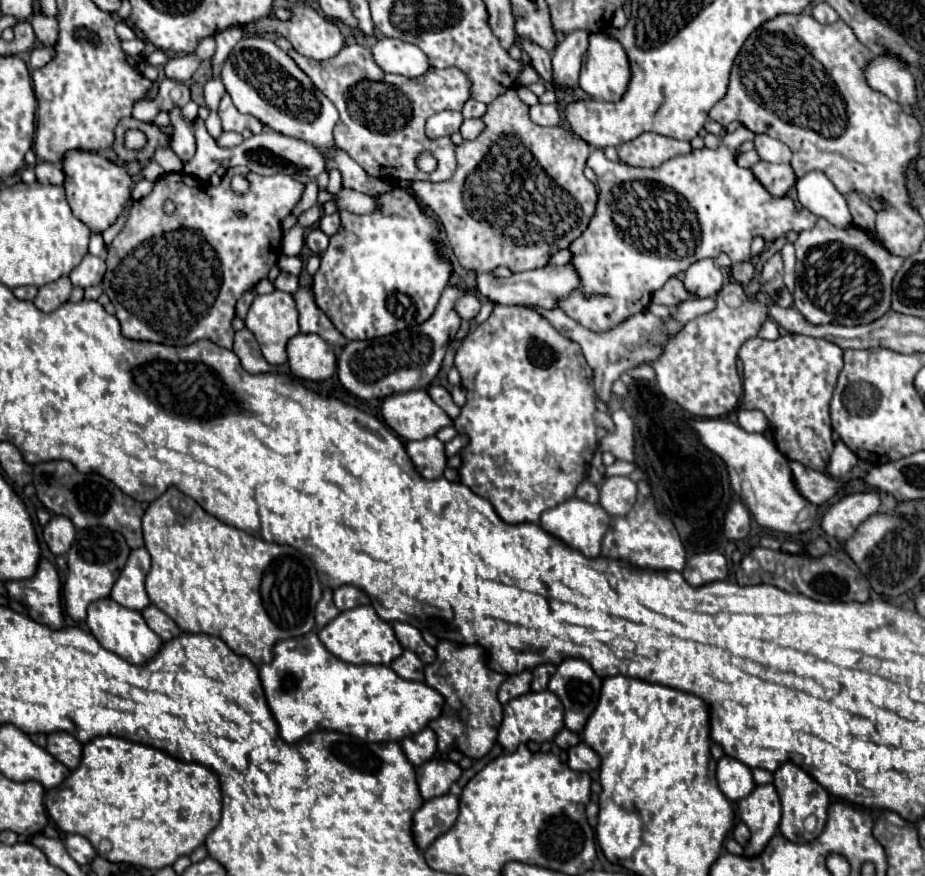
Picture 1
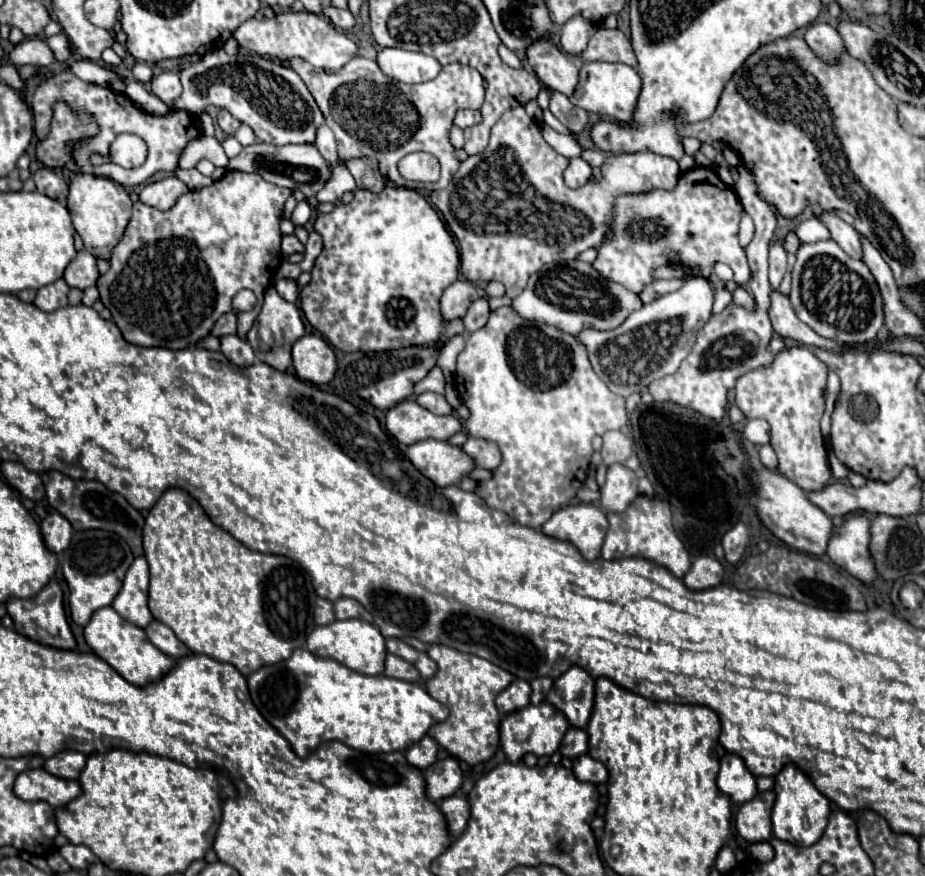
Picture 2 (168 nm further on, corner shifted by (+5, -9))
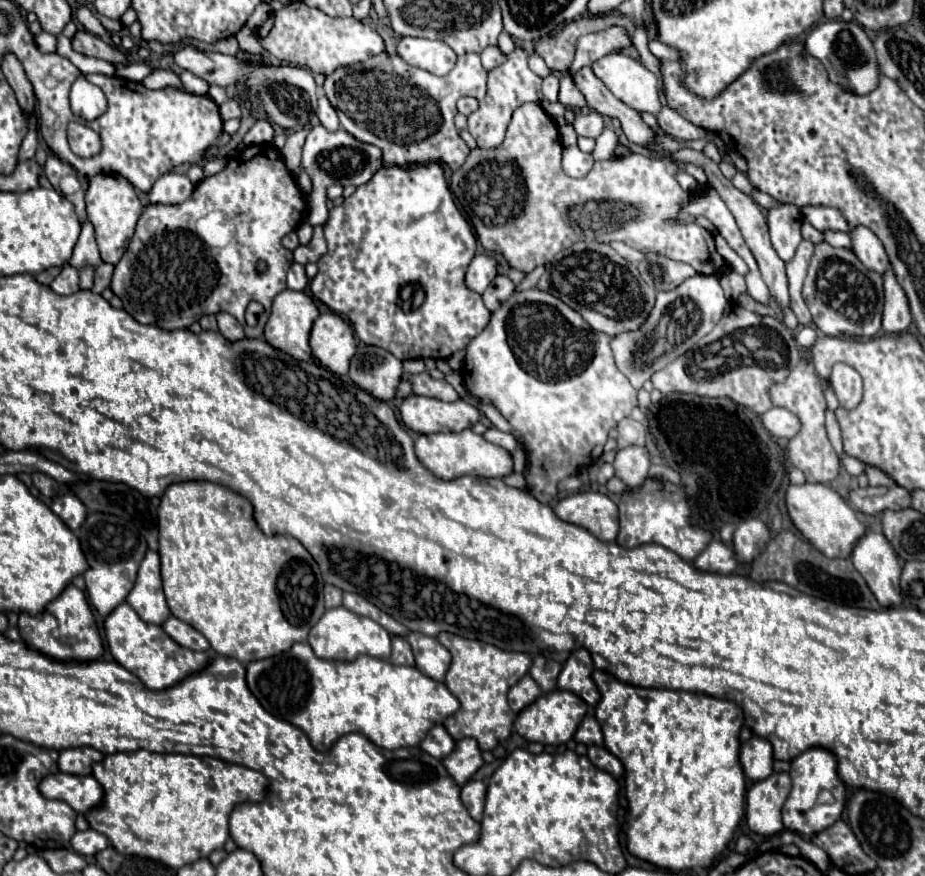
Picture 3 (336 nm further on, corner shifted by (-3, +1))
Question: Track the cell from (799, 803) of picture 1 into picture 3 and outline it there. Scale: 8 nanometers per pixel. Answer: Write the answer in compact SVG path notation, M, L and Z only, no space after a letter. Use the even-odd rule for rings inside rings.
M807 749L791 761L791 793L783 805L783 825L803 837L811 837L831 827L843 813L845 807L845 785L837 777L837 761L827 749Z

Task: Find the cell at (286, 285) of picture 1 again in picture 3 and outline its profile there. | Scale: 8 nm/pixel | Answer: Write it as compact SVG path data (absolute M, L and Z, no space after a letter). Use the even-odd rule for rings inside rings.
M293 263L287 273L287 287L295 291L303 291L309 285L309 279L305 275L305 267L299 263Z

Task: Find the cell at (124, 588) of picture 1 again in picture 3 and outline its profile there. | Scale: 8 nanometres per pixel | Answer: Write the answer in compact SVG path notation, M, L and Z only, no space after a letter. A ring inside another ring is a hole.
M155 551L145 553L137 571L137 581L127 595L127 603L147 623L161 625L169 617L169 607L161 589L159 555Z

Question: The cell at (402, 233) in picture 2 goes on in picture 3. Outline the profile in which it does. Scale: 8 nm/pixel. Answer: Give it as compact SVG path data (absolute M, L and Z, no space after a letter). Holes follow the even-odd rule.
M425 165L425 169L397 169L397 167L381 167L373 179L365 185L359 185L357 191L347 197L343 201L343 211L331 211L329 213L329 221L327 221L327 229L325 229L325 239L327 239L327 253L321 257L319 265L319 273L317 277L311 281L311 291L313 297L317 297L321 303L325 303L333 313L341 315L355 331L355 335L367 343L367 345L377 345L383 349L389 349L395 357L401 359L425 359L425 357L433 357L433 359L447 359L449 355L453 355L459 349L465 349L469 345L469 341L473 337L477 337L477 333L481 333L485 329L485 325L489 323L491 313L485 309L481 295L465 289L463 277L465 277L465 269L469 267L473 255L475 255L475 247L477 247L477 239L469 227L469 223L463 219L463 215L459 213L453 195L449 191L449 185L445 181L443 169L441 165ZM339 215L339 225L335 229L331 229L331 221Z

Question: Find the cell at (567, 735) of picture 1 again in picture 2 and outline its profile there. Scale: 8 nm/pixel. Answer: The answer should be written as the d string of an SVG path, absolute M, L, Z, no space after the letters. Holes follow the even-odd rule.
M571 727L567 733L565 733L565 739L561 741L561 755L565 757L577 757L577 755L583 755L587 753L587 741L589 741L589 735L585 729L577 729L577 727Z

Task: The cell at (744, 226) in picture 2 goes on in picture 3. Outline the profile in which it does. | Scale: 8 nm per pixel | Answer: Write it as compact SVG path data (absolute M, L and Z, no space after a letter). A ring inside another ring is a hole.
M737 173L737 175L731 179L731 183L733 183L739 191L743 191L745 195L751 195L751 191L753 191L753 185L751 185L751 181L747 179L745 173Z

